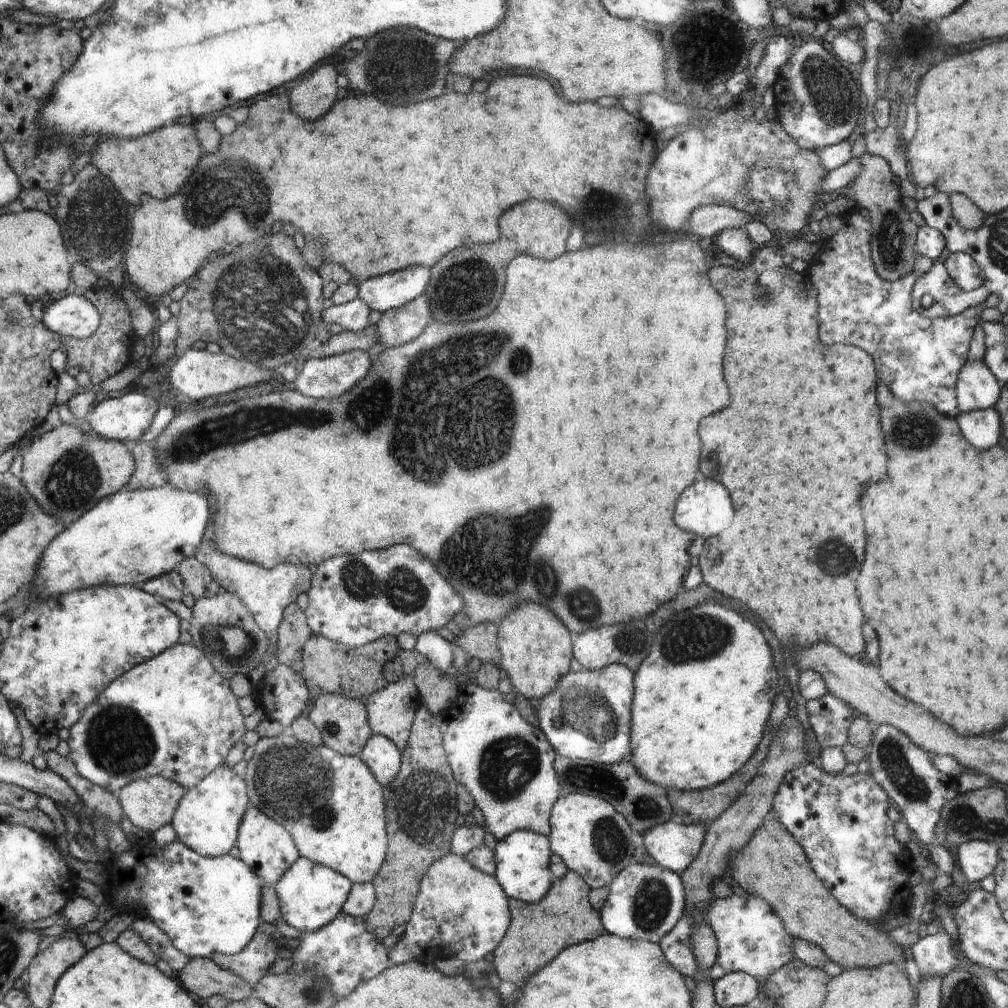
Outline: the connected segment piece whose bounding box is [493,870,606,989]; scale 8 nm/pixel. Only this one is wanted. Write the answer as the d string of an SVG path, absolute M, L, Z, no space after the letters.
M567 870L566 874L552 883L551 890L547 892L546 898L538 903L528 903L518 899L510 898L511 924L505 938L495 948L493 965L496 968L497 975L506 982L516 984L518 989L523 986L547 964L556 958L563 950L572 945L586 941L596 940L603 935L606 930L603 928L603 921L600 912L592 908L591 902L588 902L587 881L572 870Z

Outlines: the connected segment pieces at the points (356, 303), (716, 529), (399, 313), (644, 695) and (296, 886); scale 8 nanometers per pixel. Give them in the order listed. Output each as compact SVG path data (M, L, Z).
M356 297L354 300L333 305L324 311L324 326L328 332L334 323L342 326L343 330L362 332L369 325L371 312L370 304Z
M698 480L680 496L680 508L676 508L676 524L698 536L710 538L720 534L734 516L734 508L726 488L714 480Z
M425 293L400 308L384 311L376 323L380 336L379 347L398 347L411 343L423 334L432 318Z
M704 602L696 608L684 610L684 612L676 614L672 620L668 620L656 632L656 644L652 644L652 656L648 656L648 660L643 661L644 668L636 671L636 712L632 712L632 748L636 748L636 752L632 752L631 761L639 772L648 781L652 781L652 784L663 786L665 789L702 791L723 783L724 780L730 779L735 772L742 770L763 740L764 726L768 722L768 716L774 706L774 698L779 691L778 674L776 674L772 652L770 652L770 646L768 646L764 634L752 622L748 622L734 610L714 604L714 602Z
M302 856L273 885L279 896L282 918L286 924L294 926L301 933L318 931L319 928L334 922L351 894L350 886L352 884L347 876Z

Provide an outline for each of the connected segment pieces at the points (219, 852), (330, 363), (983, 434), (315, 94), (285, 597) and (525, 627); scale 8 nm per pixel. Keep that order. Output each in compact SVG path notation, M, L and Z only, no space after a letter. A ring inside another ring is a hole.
M226 764L198 786L189 789L176 811L173 826L178 831L179 840L196 852L221 857L229 854L238 842L239 826L247 810L246 782Z
M351 350L324 358L309 358L294 380L294 388L304 396L316 399L334 400L346 395L370 375L370 360L366 352Z
M995 407L964 412L957 417L963 435L976 448L988 450L1000 442L1002 423Z
M321 64L290 92L292 112L304 120L322 118L336 102L334 66Z
M205 536L203 546L198 551L197 557L207 567L211 577L221 581L223 589L233 591L247 605L256 624L268 634L278 630L290 602L294 602L302 592L311 590L313 574L307 565L279 564L273 569L262 568L259 564L240 560L220 552L214 536Z
M524 602L508 612L506 618L498 622L497 627L500 667L503 675L510 679L513 690L533 703L541 700L543 696L550 695L563 676L568 674L572 662L572 642L567 625L550 608L544 608L544 605L536 602Z

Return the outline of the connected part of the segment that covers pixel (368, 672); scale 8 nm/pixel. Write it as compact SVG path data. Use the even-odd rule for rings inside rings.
M312 635L303 648L302 675L307 683L312 699L319 696L342 694L366 702L367 698L376 692L378 686L378 672L383 672L382 666L395 658L398 654L398 642L392 636L384 636L363 647L352 648L348 644L337 643L327 636Z

